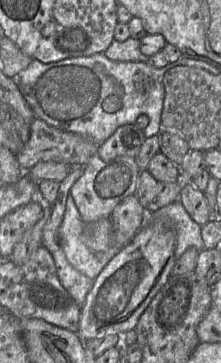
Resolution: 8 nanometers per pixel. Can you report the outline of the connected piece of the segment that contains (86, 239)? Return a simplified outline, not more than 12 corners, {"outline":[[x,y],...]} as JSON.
{"outline":[[70,194],[60,225],[69,263],[94,280],[120,252],[110,218],[85,223]]}

